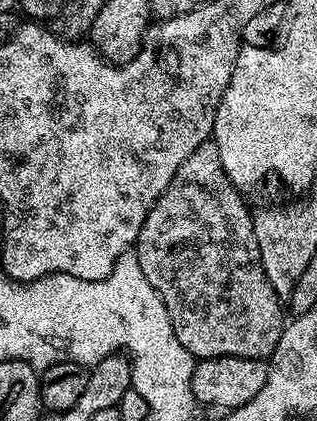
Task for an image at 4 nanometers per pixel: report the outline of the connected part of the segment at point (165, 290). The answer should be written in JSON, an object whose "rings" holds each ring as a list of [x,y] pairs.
{"rings":[[[212,142],[201,144],[199,150],[190,154],[187,162],[179,166],[179,170],[181,176],[175,174],[177,184],[172,184],[173,188],[167,186],[169,196],[163,194],[165,200],[158,199],[161,208],[157,208],[157,212],[149,212],[139,230],[135,245],[139,266],[143,266],[147,282],[153,280],[151,286],[155,286],[159,298],[163,298],[175,338],[179,338],[179,342],[183,342],[197,360],[220,356],[265,360],[273,355],[281,331],[285,329],[287,316],[283,311],[282,297],[275,294],[263,270],[253,216],[241,197],[244,195],[231,181],[225,184],[227,174],[221,176],[223,162],[219,159],[219,146]]]}

